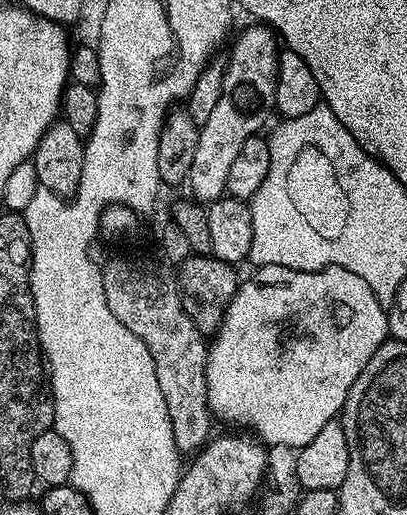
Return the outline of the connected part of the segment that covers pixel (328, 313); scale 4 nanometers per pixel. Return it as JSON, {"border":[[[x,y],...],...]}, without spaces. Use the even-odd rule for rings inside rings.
{"border":[[[261,265],[255,272],[256,274],[249,281],[241,280],[237,284],[236,294],[222,319],[220,330],[215,333],[214,340],[208,346],[208,358],[206,359],[208,406],[212,408],[212,416],[217,422],[229,421],[232,424],[229,426],[239,427],[244,431],[251,430],[265,446],[288,444],[290,448],[299,451],[306,443],[310,443],[310,439],[314,439],[314,435],[318,435],[318,431],[322,431],[322,427],[326,427],[326,423],[337,420],[340,410],[346,403],[346,395],[350,391],[350,387],[354,387],[354,379],[358,379],[358,375],[362,375],[362,367],[366,367],[366,363],[370,363],[370,355],[374,355],[374,351],[378,351],[378,347],[383,341],[389,340],[388,313],[385,306],[378,303],[374,291],[370,291],[370,287],[366,287],[366,279],[354,275],[354,271],[346,271],[337,265],[309,273],[290,267]]]}

